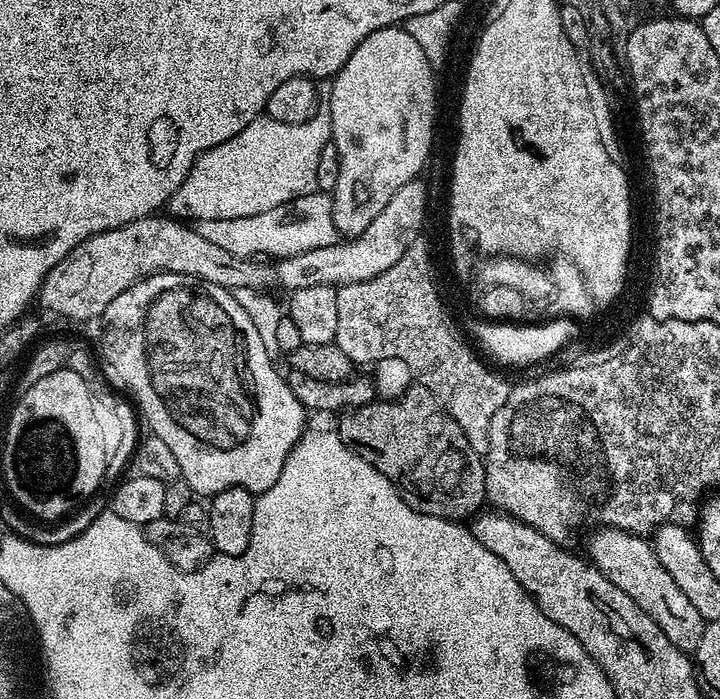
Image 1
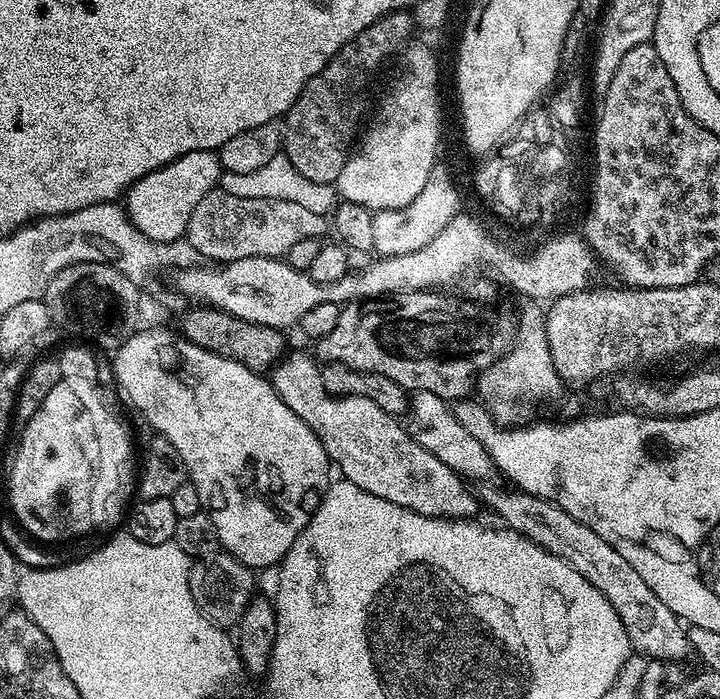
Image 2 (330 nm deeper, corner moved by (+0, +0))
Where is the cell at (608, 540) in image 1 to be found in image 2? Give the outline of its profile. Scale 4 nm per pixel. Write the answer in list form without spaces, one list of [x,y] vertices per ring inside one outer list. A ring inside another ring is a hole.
[[[429,392],[411,393],[406,427],[411,432],[414,442],[418,442],[418,446],[426,446],[426,450],[430,450],[430,454],[434,454],[434,458],[446,462],[446,466],[450,466],[450,470],[454,470],[465,479],[471,480],[472,478],[474,480],[484,480],[480,482],[488,482],[491,481],[488,480],[491,476],[495,477],[497,475],[496,463],[490,458],[486,446],[482,446],[482,442],[478,442],[478,438],[474,438],[474,434],[470,434],[470,430],[466,430],[466,426],[462,426],[462,422],[450,407],[449,401],[438,398],[438,394],[430,394]]]

